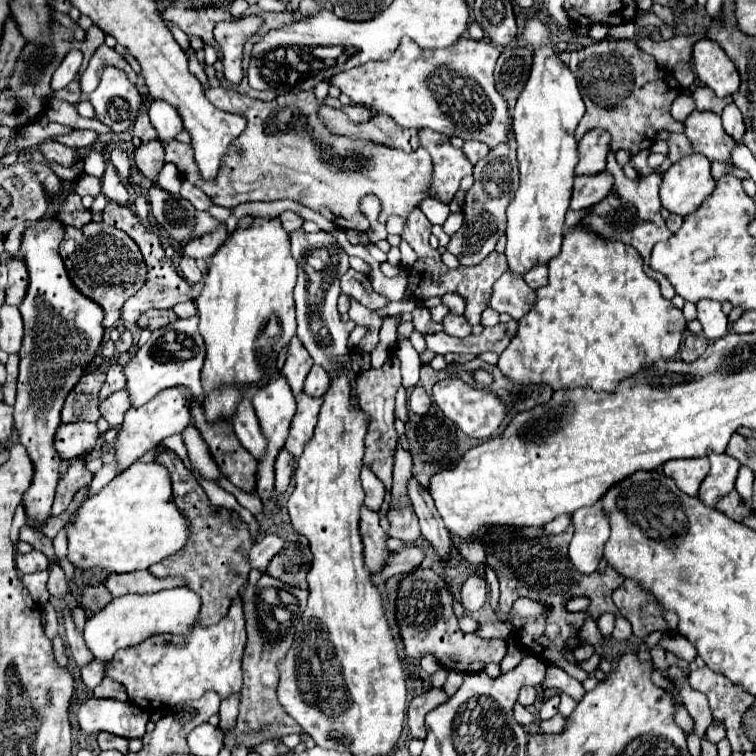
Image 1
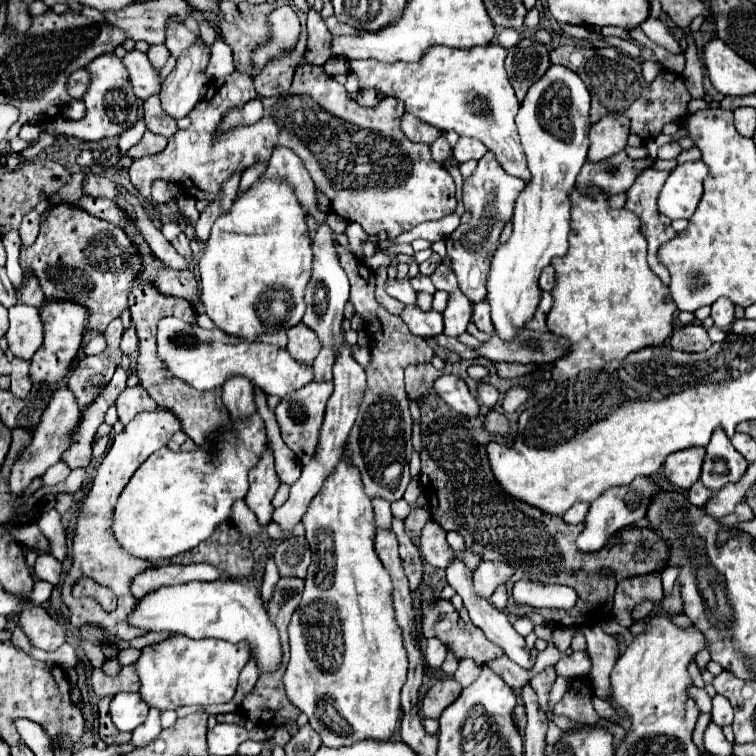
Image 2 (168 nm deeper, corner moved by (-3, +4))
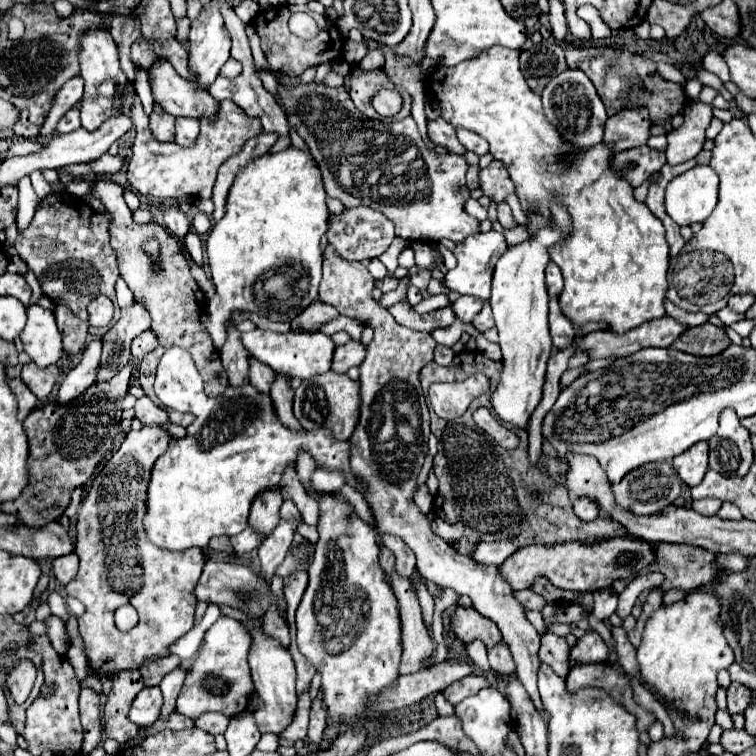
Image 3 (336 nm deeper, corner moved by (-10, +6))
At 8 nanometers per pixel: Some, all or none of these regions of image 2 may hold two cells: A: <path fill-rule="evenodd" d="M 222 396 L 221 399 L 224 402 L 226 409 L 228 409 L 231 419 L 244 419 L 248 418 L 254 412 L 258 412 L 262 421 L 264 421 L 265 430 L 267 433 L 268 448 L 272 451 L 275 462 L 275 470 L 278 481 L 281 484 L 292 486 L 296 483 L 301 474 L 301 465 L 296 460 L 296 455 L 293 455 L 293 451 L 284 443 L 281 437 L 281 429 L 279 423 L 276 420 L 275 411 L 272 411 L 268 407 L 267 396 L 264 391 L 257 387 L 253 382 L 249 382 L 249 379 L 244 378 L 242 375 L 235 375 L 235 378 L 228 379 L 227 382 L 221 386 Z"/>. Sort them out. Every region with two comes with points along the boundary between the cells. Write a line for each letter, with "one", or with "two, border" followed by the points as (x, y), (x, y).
A: two, border (253, 384), (254, 398), (256, 411)

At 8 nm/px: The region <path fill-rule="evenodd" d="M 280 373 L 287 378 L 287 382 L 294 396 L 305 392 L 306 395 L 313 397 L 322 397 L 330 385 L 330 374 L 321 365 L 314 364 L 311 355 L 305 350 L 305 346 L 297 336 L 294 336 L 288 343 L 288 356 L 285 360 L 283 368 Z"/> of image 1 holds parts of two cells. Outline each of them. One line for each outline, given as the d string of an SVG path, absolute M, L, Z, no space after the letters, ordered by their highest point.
M297 336L288 343L288 356L280 373L287 378L287 382L294 396L303 392L304 382L314 361L305 350L305 346Z
M314 364L307 374L303 392L313 397L322 397L330 385L330 374L321 365Z

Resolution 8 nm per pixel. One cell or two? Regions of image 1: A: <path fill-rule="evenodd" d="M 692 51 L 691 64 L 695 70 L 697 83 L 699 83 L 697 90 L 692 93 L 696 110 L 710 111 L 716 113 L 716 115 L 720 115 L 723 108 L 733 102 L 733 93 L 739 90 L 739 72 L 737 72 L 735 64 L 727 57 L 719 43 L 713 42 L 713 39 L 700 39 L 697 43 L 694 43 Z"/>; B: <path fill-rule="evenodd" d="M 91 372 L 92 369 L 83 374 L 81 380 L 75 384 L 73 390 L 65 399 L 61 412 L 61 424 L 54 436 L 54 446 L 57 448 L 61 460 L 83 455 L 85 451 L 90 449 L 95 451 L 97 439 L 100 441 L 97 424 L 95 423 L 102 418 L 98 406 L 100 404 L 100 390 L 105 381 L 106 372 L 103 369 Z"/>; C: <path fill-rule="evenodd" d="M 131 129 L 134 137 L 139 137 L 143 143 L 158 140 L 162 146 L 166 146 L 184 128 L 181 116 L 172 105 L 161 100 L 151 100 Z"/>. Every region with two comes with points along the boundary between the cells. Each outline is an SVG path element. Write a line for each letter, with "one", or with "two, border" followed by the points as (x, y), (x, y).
A: two, border (699, 85), (708, 86), (719, 96), (731, 96)
B: two, border (94, 423), (91, 421), (75, 421), (61, 424)
C: two, border (146, 109), (149, 122), (156, 130), (158, 139)

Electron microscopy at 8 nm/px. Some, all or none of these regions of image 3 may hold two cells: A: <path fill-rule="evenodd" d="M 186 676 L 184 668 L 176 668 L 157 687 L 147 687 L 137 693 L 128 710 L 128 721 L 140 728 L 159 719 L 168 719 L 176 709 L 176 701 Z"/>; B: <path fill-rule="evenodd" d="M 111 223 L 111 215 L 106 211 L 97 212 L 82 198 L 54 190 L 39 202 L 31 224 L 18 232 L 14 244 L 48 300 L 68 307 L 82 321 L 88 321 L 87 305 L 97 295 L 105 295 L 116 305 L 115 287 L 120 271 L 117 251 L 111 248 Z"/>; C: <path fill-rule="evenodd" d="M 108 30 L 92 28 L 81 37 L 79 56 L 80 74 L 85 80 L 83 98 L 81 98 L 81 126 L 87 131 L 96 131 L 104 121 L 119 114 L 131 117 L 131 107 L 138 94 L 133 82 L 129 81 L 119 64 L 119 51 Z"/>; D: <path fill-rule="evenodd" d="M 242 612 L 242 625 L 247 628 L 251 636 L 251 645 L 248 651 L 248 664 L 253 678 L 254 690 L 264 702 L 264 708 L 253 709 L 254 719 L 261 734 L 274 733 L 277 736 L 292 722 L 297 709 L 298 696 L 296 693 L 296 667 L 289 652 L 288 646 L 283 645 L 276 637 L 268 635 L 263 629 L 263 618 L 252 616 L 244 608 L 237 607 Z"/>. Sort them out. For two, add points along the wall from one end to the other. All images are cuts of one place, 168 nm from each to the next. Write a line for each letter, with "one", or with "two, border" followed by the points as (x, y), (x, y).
A: two, border (158, 685), (163, 700), (158, 717)
B: one
C: one
D: one

